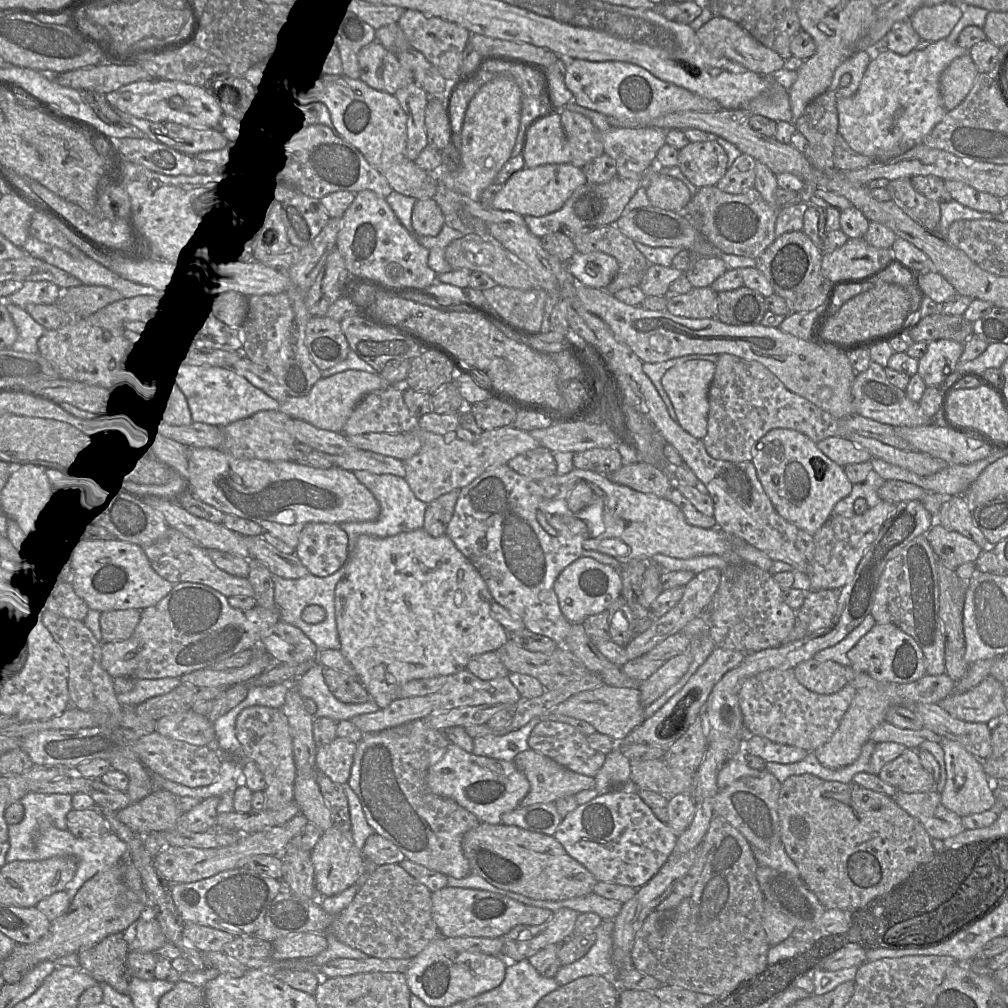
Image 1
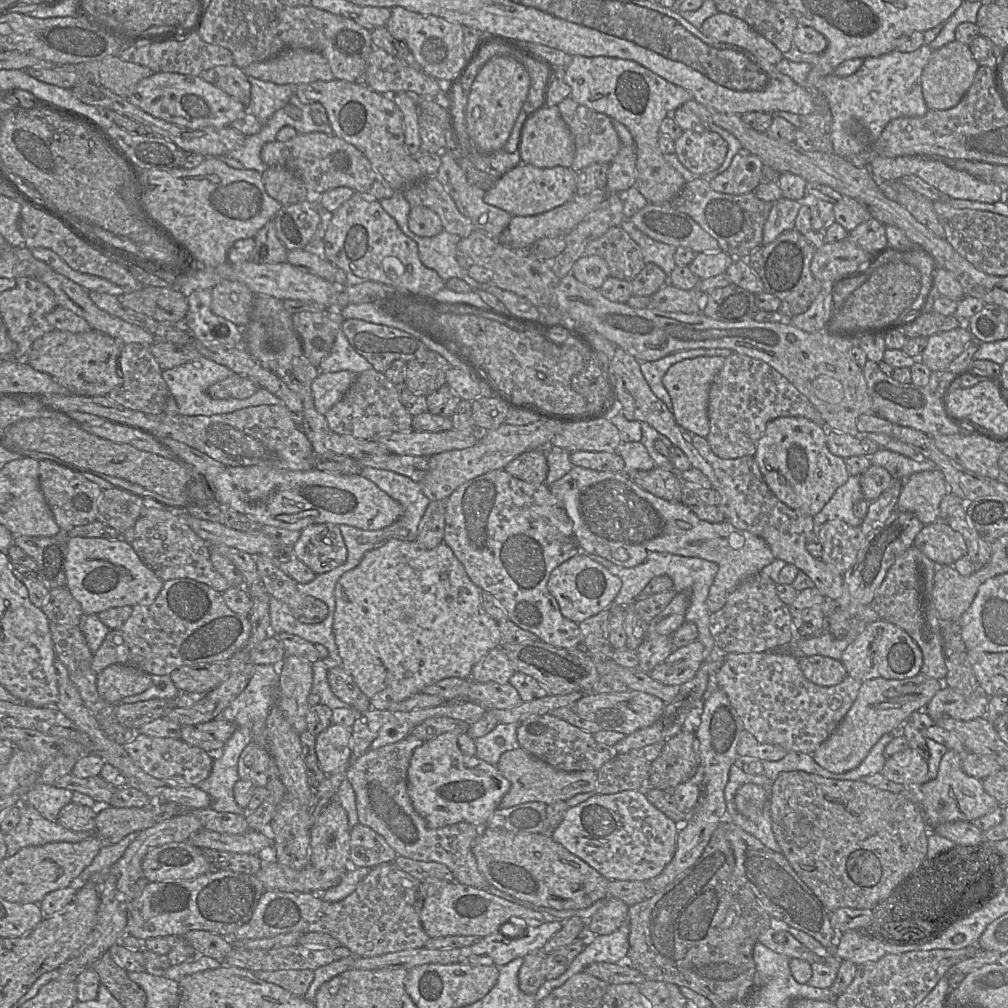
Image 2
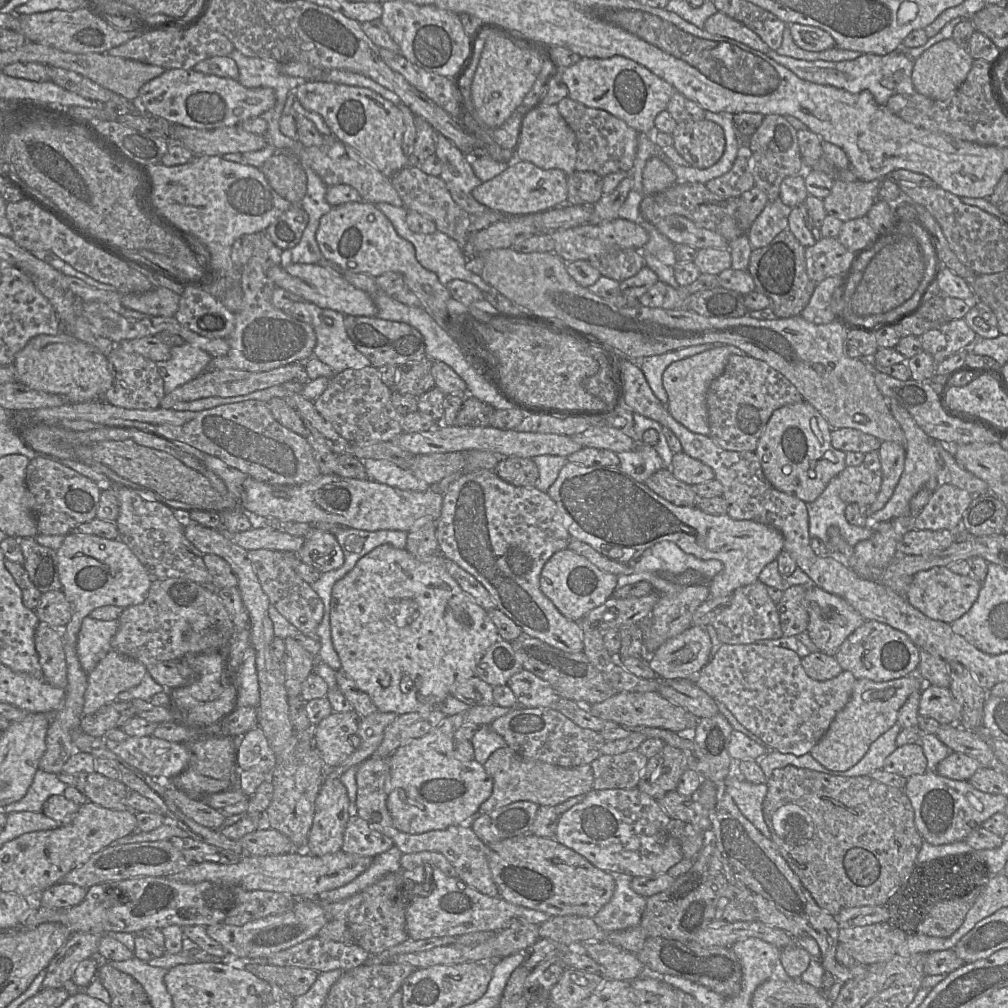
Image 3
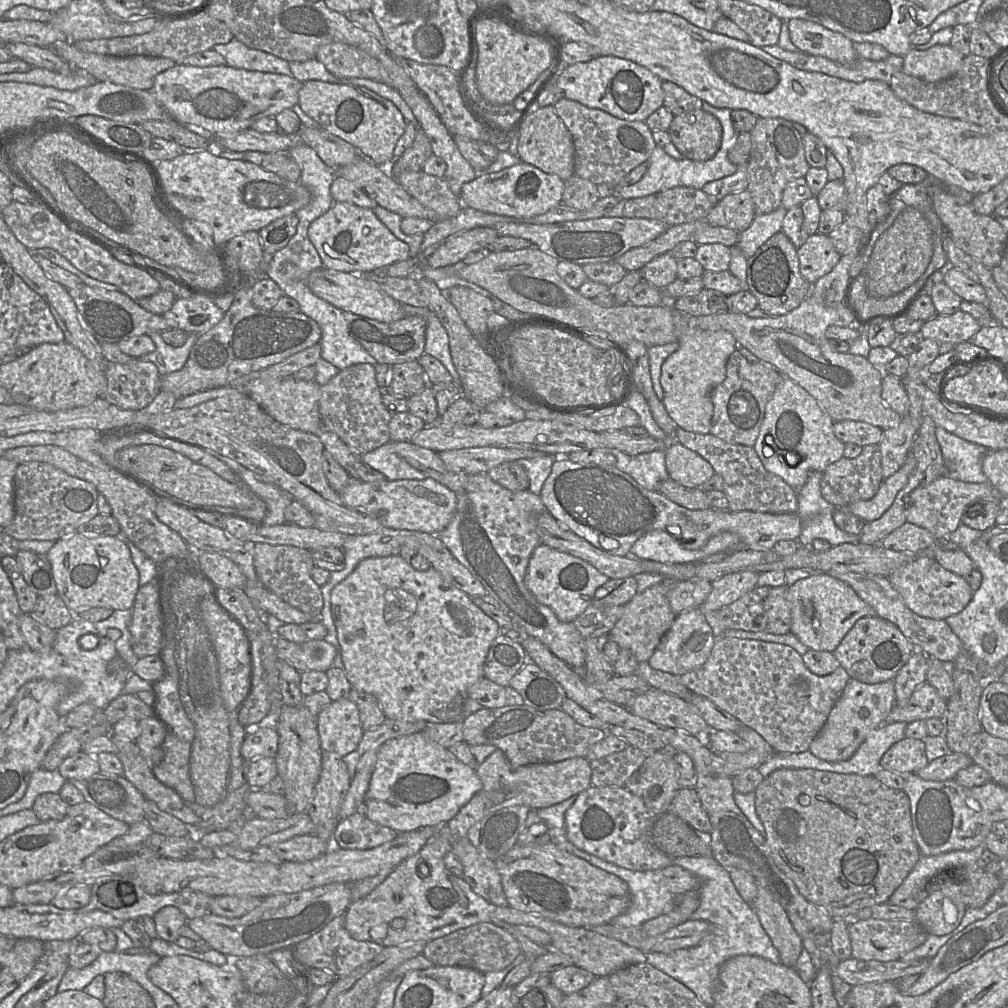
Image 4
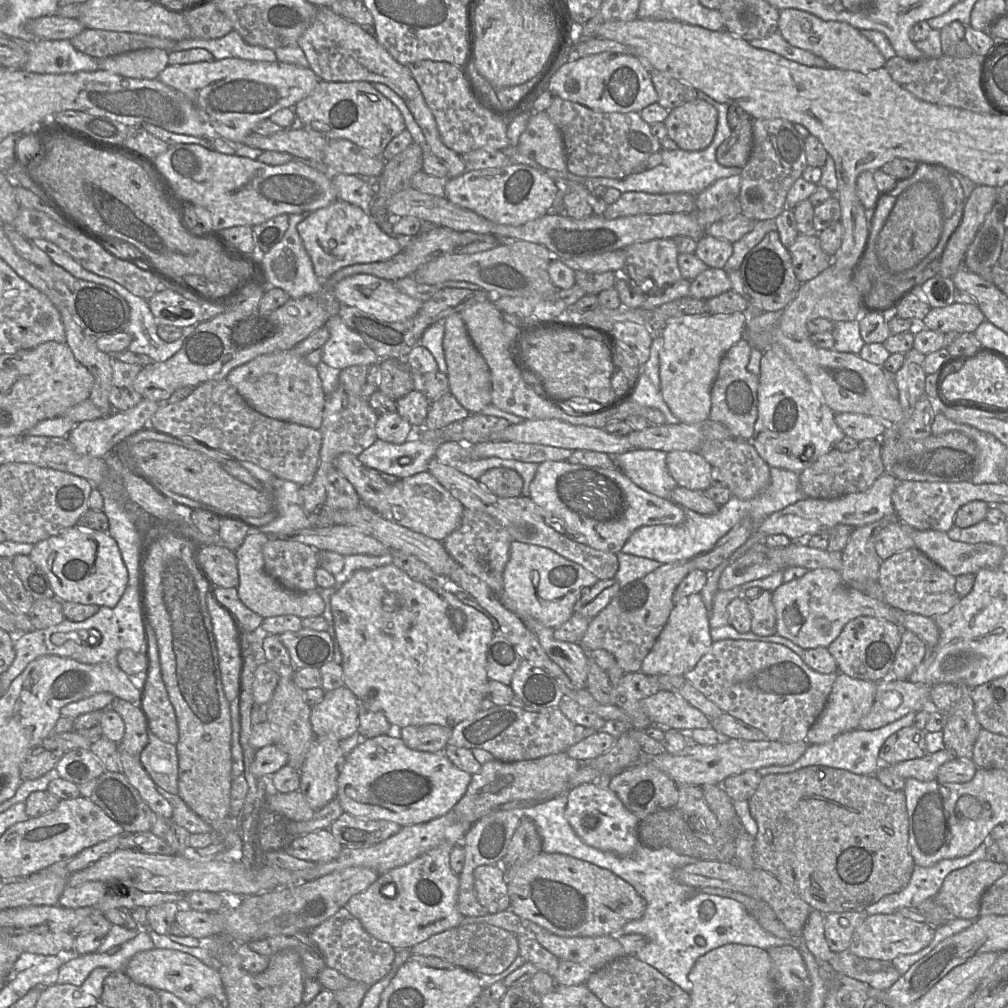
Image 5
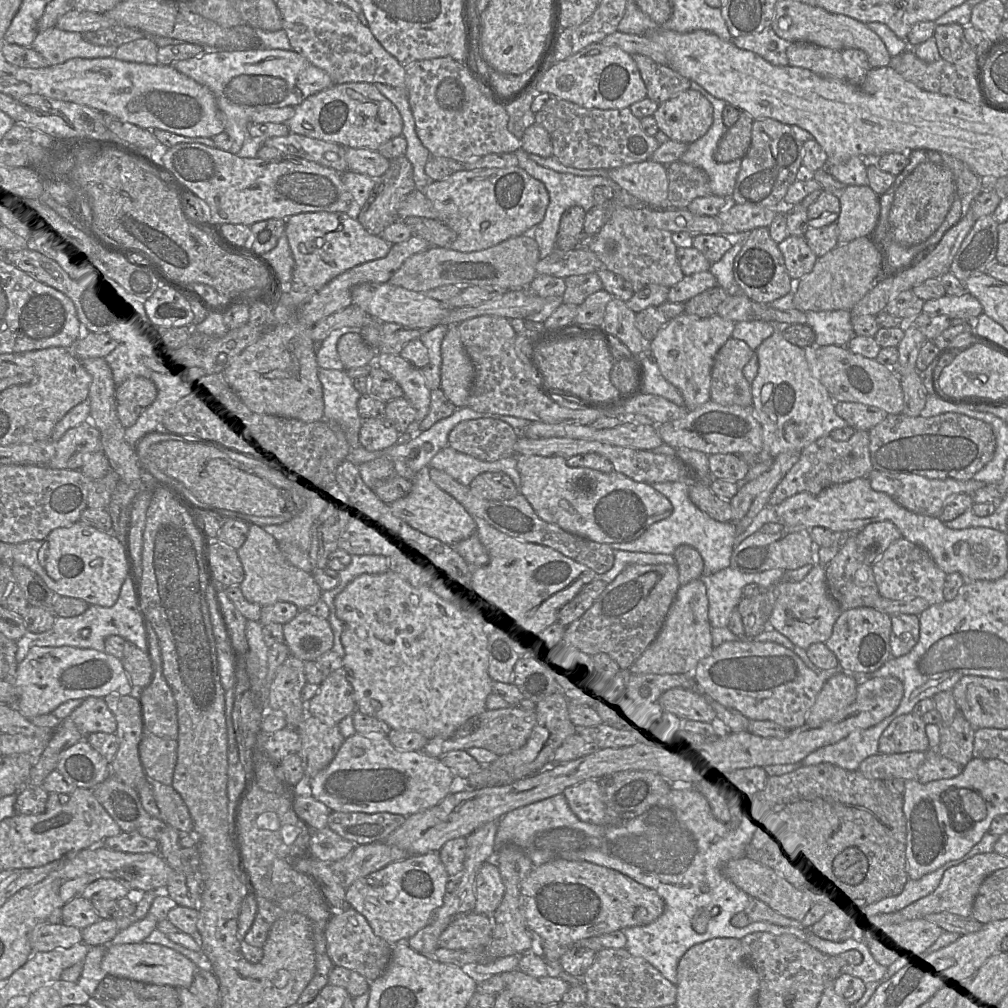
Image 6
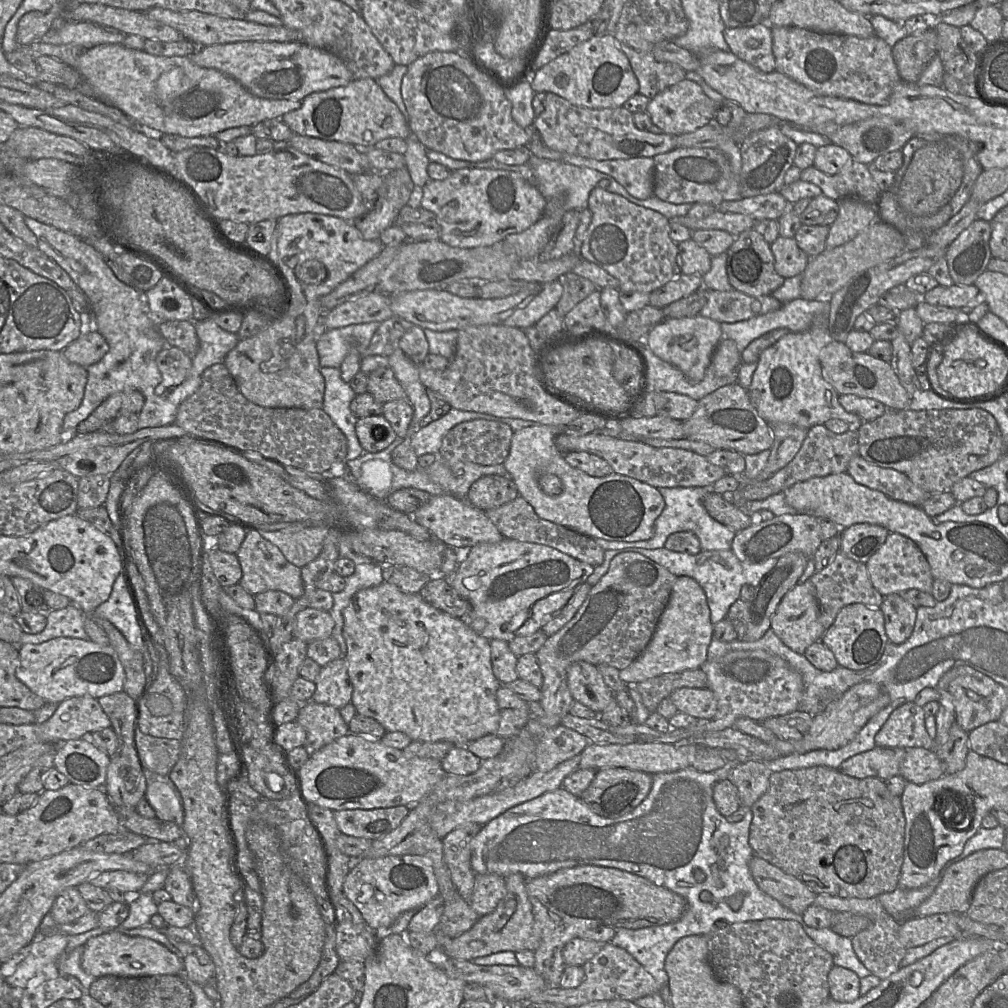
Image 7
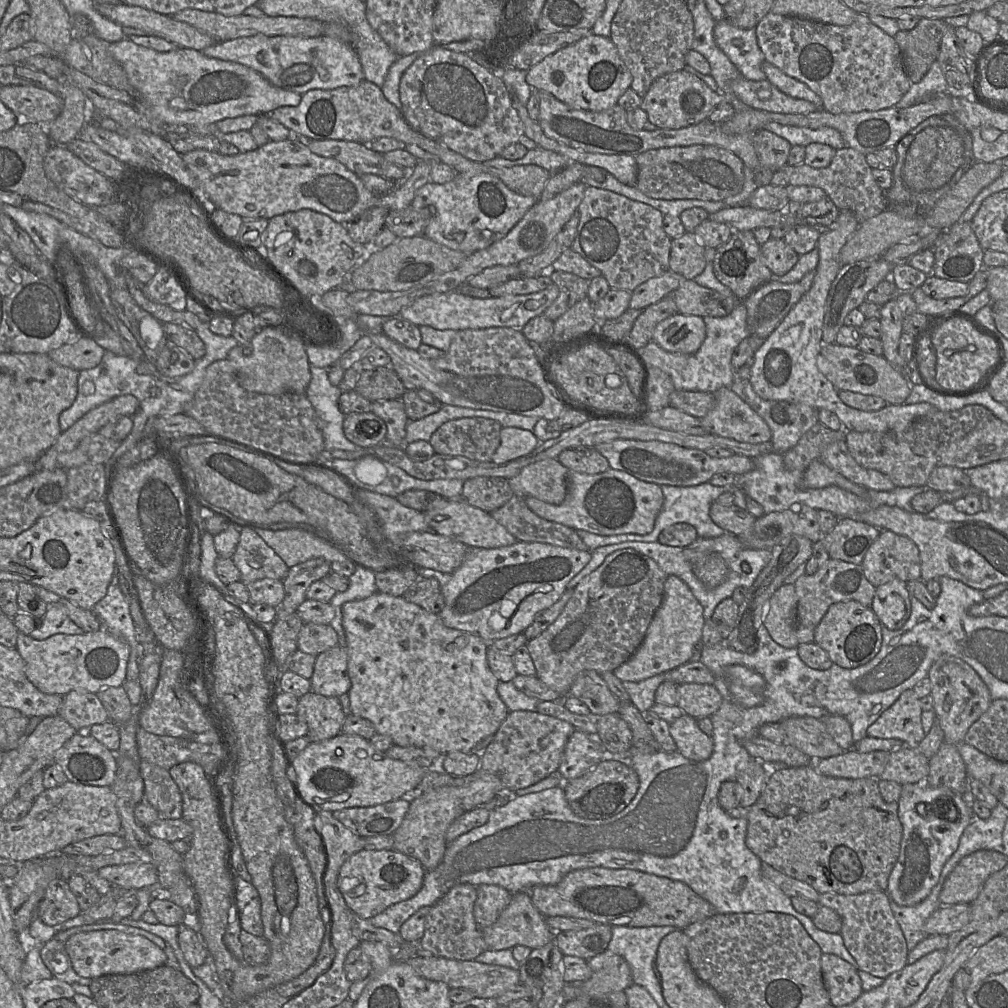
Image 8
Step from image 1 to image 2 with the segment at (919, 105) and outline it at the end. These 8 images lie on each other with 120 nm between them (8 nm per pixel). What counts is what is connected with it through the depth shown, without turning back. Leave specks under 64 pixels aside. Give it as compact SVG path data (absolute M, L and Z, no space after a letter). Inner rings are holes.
M922 45L913 52L892 51L878 57L868 57L864 59L861 67L849 76L839 77L832 73L819 81L816 91L826 97L832 113L831 140L834 153L843 158L858 154L880 137L891 120L920 117L928 111L922 93L921 74L932 52L929 45Z

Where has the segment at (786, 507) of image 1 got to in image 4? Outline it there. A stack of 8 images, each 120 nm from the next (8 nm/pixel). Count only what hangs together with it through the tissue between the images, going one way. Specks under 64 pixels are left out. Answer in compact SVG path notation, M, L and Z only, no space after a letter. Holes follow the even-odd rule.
M783 376L782 382L766 404L764 419L753 448L767 471L781 477L790 487L798 490L805 485L811 472L823 473L830 464L844 457L845 443L835 436L833 425L832 417L812 395L790 378Z

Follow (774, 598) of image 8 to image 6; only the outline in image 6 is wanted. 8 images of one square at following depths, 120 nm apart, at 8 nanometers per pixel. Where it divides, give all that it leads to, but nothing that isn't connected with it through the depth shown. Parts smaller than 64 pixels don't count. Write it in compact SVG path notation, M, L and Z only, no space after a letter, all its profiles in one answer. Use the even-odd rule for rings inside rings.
M814 563L806 577L794 582L783 580L777 584L777 597L768 619L768 627L788 638L794 645L806 650L814 643L825 643L843 610L830 596L825 576L825 566Z

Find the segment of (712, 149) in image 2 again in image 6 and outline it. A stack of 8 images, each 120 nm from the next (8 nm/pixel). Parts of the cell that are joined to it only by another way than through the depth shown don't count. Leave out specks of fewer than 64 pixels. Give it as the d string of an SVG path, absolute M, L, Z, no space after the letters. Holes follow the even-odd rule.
M690 88L659 104L653 116L659 130L669 139L691 144L709 130L713 114L712 104Z

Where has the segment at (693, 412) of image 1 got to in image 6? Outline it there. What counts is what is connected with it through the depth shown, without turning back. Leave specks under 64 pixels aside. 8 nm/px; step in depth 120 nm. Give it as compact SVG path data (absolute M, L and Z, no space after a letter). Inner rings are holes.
M681 314L659 329L650 341L650 350L663 377L682 394L688 410L711 400L711 371L714 358L726 341L732 337L735 322L719 315L697 318Z

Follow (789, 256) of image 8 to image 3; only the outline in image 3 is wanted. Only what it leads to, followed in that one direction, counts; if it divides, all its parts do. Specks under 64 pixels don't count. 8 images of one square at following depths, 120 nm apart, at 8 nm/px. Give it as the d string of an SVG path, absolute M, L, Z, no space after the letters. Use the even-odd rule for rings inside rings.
M822 237L814 245L805 248L806 272L815 283L832 276L841 276L857 256L837 238Z

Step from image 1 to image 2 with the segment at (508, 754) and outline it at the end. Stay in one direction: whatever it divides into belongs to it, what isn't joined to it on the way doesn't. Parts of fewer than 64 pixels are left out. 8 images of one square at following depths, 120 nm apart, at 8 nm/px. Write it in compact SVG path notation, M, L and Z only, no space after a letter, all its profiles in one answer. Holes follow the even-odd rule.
M498 723L489 733L474 739L475 757L496 766L502 753L520 747L517 741L519 723Z

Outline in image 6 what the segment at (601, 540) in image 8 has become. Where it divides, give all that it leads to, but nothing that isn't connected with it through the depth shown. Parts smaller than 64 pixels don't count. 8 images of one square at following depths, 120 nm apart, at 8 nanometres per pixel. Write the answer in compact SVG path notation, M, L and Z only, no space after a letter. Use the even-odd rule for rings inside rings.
M662 482L650 484L671 503L673 511L663 520L653 523L636 540L628 543L612 543L613 550L673 555L680 545L696 549L703 560L703 574L711 575L729 567L731 554L736 546L736 528L732 522L719 522L697 508L689 498L689 485L683 482Z

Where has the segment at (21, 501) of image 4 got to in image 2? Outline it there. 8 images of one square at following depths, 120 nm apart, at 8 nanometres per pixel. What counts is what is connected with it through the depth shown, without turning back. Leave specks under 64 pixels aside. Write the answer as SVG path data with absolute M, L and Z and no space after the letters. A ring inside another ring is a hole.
M39 460L39 482L44 498L60 529L69 531L77 526L97 520L99 497L102 489L79 471L60 465L52 460Z

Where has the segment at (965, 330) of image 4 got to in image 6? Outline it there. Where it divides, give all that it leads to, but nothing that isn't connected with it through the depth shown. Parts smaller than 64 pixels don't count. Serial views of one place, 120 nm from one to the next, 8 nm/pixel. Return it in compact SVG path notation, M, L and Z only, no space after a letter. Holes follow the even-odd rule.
M966 292L962 296L946 294L938 299L927 300L922 311L930 316L945 315L950 319L976 320L983 313L983 308L973 295Z

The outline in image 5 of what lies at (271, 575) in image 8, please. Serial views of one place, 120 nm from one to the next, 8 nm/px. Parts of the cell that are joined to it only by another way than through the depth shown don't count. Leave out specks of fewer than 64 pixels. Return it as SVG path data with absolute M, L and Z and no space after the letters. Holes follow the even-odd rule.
M249 527L244 542L235 551L239 574L237 587L239 599L246 607L263 618L280 615L296 615L301 619L321 616L324 611L324 601L318 589L302 593L291 591L265 571L263 546L269 539L270 537L267 534Z

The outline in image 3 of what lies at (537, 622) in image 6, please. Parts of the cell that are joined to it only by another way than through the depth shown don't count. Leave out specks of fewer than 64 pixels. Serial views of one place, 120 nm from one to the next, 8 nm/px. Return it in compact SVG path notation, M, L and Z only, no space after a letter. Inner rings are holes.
M566 548L554 553L544 564L539 587L565 618L580 621L589 611L612 597L617 578L618 576L600 570L585 557Z

